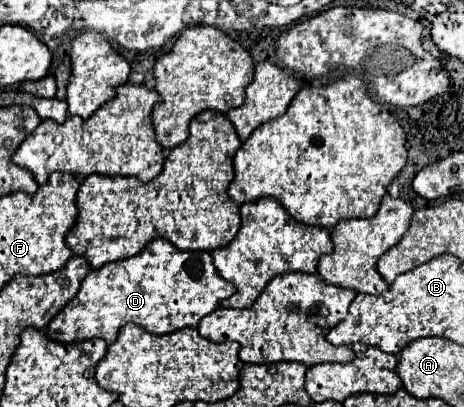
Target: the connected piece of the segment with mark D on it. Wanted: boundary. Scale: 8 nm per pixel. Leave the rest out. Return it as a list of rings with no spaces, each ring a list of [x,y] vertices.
[[[152,239],[134,257],[108,263],[100,269],[92,269],[88,277],[82,281],[82,287],[76,293],[76,297],[66,305],[66,309],[62,309],[50,321],[50,325],[46,327],[46,333],[50,339],[58,343],[78,343],[92,337],[102,337],[110,345],[116,341],[118,331],[126,323],[136,323],[154,335],[164,335],[184,327],[198,327],[204,315],[218,309],[220,303],[232,297],[234,293],[236,293],[236,287],[218,275],[212,263],[210,251],[180,251],[174,245],[170,245],[170,241],[166,239]]]

